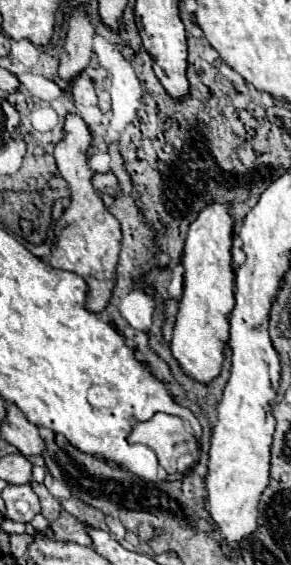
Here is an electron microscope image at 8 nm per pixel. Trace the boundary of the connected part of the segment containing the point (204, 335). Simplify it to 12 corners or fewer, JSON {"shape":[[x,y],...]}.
{"shape":[[229,204],[203,206],[185,242],[171,352],[219,376],[235,304]]}

